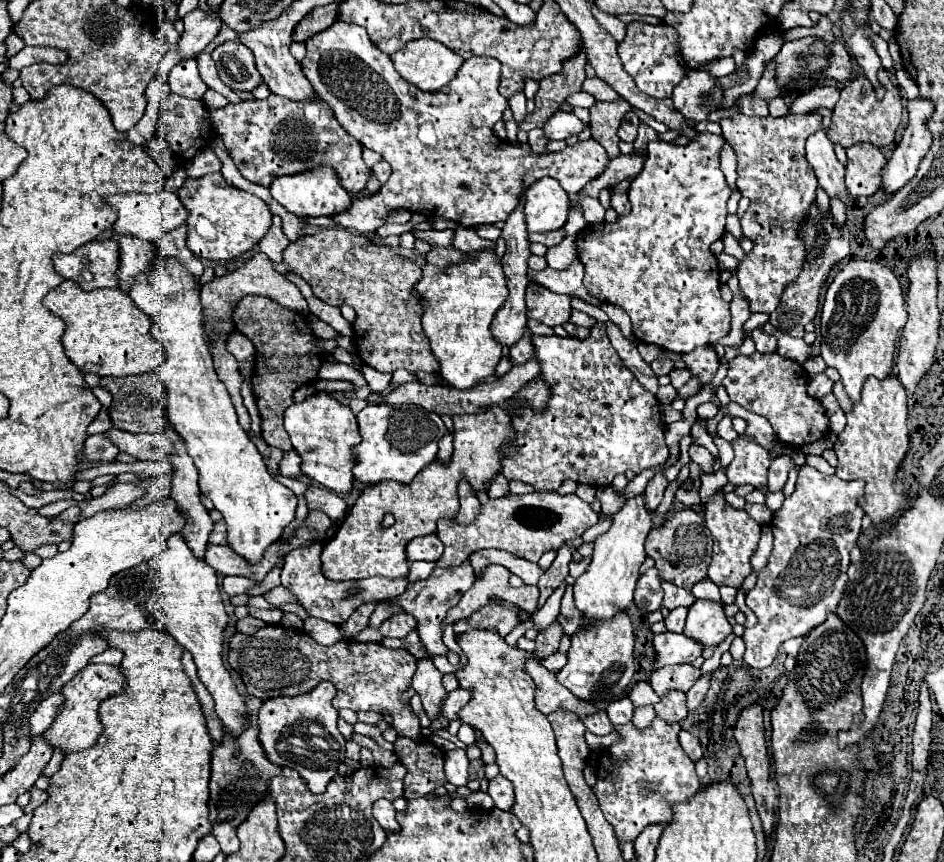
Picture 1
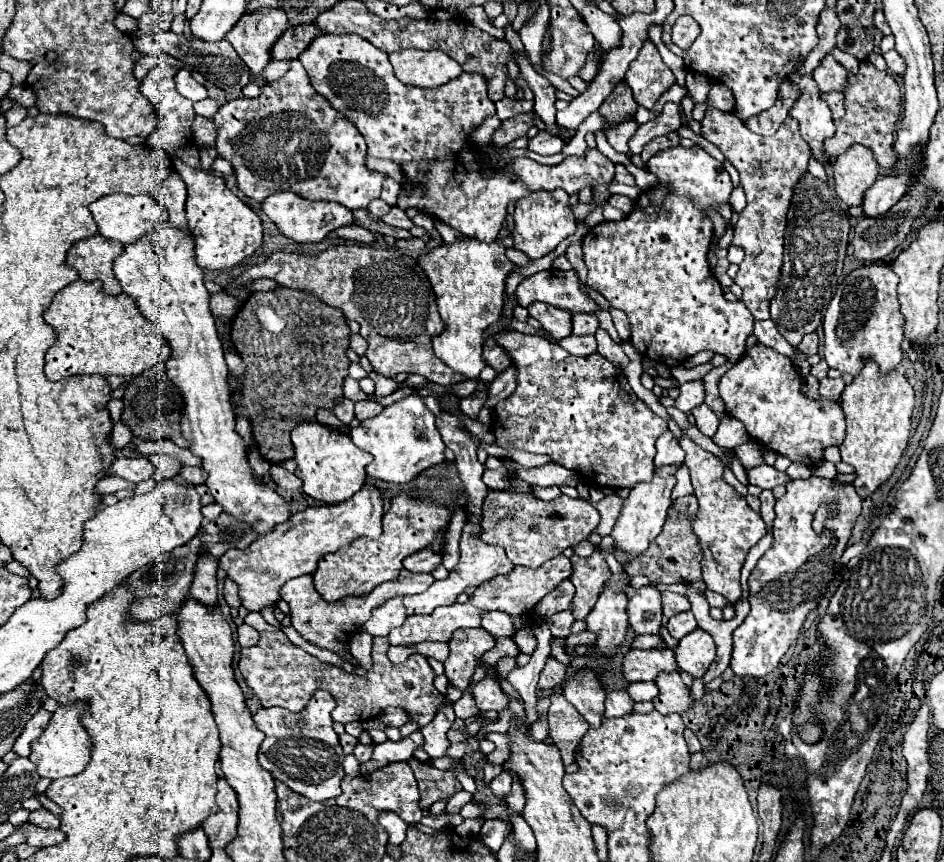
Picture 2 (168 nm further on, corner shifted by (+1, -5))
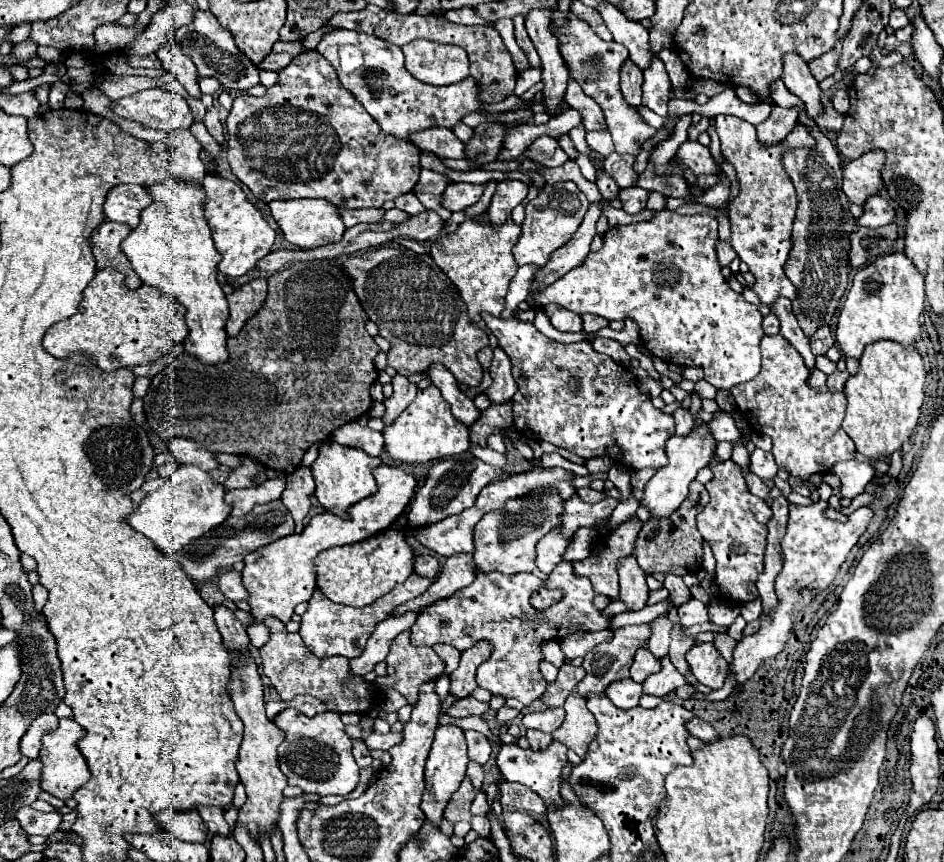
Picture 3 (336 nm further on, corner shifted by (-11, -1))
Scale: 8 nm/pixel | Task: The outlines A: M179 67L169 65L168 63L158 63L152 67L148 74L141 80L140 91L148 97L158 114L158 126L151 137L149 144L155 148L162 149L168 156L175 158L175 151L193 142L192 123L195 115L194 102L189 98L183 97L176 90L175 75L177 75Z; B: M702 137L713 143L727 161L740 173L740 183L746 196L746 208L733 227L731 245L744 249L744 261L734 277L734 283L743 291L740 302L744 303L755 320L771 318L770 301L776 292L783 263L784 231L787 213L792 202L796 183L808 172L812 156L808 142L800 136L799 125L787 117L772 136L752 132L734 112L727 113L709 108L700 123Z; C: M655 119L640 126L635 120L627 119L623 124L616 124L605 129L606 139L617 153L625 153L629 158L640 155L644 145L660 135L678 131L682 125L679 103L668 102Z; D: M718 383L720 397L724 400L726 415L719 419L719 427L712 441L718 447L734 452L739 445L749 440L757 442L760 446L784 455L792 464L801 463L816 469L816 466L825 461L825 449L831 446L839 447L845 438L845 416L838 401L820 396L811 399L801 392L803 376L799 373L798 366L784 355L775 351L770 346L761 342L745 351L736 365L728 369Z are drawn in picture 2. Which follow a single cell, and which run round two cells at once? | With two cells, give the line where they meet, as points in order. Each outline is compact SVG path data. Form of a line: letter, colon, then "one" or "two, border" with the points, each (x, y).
A: one
B: one
C: two, border (638, 125), (627, 143), (626, 153)
D: two, border (726, 414), (730, 414), (739, 420), (751, 439)

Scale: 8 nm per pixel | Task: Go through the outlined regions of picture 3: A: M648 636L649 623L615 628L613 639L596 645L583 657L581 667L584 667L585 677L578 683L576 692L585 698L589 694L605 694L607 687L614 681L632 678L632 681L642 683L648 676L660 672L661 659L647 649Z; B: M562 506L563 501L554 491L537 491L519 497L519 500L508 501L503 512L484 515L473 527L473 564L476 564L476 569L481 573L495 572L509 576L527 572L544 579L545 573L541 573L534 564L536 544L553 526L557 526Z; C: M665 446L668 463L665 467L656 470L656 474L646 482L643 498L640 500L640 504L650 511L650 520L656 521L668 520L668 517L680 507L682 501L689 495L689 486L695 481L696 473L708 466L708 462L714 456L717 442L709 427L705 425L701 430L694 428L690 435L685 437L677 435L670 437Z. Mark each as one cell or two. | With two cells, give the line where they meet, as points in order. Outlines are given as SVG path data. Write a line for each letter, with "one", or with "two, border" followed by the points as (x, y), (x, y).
A: two, border (645, 645), (640, 646), (635, 651), (633, 661), (629, 667), (630, 678)
B: one
C: one

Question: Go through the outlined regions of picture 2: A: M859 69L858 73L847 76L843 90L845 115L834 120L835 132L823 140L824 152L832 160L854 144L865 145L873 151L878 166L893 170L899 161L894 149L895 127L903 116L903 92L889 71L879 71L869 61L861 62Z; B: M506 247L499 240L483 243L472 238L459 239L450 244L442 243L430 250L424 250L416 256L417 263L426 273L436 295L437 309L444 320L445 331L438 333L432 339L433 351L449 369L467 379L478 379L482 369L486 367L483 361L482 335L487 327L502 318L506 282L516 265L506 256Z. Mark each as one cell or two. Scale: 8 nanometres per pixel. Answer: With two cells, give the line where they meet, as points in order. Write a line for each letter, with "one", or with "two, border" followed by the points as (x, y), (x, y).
A: one
B: one

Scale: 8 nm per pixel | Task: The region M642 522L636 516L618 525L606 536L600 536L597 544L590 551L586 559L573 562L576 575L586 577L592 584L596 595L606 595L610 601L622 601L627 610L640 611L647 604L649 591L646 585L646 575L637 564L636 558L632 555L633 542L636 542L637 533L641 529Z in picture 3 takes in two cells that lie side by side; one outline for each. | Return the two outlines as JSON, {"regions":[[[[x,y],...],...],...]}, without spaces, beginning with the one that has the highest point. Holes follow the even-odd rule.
{"regions":[[[[636,516],[632,517],[622,525],[618,525],[612,532],[606,533],[606,536],[600,536],[597,544],[592,548],[590,555],[586,559],[573,562],[576,575],[584,576],[591,582],[595,596],[606,595],[612,602],[619,600],[618,562],[632,554],[633,542],[636,542],[641,525],[643,523]]],[[[632,554],[618,562],[619,601],[626,605],[627,610],[640,611],[647,604],[649,591],[646,575],[637,564]]]]}

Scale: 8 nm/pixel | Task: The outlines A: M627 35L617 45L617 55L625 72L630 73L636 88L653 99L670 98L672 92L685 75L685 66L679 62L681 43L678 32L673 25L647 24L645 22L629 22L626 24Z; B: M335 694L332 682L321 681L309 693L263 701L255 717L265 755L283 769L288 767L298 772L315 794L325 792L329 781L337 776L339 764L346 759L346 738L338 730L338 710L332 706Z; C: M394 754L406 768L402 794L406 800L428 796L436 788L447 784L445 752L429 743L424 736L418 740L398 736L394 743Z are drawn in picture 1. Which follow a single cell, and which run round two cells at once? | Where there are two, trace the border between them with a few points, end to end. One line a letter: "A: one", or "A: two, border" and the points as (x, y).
A: one
B: one
C: one

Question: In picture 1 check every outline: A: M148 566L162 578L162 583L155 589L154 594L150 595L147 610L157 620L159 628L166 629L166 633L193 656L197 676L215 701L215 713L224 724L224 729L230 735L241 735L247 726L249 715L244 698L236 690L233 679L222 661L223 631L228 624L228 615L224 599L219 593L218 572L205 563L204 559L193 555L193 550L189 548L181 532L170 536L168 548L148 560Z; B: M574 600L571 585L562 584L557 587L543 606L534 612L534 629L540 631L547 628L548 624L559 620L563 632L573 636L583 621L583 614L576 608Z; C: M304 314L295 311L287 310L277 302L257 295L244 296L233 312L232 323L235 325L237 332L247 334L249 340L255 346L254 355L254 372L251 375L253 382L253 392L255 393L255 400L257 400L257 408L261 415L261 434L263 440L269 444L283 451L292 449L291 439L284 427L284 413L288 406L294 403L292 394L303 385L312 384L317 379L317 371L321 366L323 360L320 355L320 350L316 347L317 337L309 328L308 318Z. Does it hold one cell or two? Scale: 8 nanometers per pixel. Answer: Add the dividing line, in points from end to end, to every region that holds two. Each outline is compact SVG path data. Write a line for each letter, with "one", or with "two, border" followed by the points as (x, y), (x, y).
A: one
B: two, border (565, 585), (560, 602), (556, 619)
C: one

